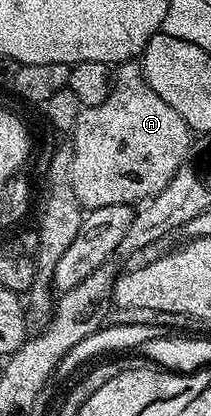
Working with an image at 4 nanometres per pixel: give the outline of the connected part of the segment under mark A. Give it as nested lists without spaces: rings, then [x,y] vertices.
[[[127,60],[120,66],[123,67],[114,71],[107,99],[96,106],[82,107],[69,134],[73,148],[73,192],[77,192],[79,205],[88,211],[131,206],[158,194],[187,161],[193,145],[193,132],[149,88],[142,65]]]

